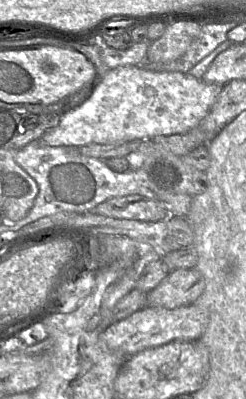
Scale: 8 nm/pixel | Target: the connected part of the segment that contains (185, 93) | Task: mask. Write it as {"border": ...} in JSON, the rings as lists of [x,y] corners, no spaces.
{"border":[[[123,66],[108,70],[90,96],[79,106],[63,113],[58,123],[47,130],[40,141],[53,147],[85,146],[90,144],[123,144],[160,135],[183,134],[197,127],[214,104],[222,86],[197,79],[189,73],[164,71],[144,66]]]}

